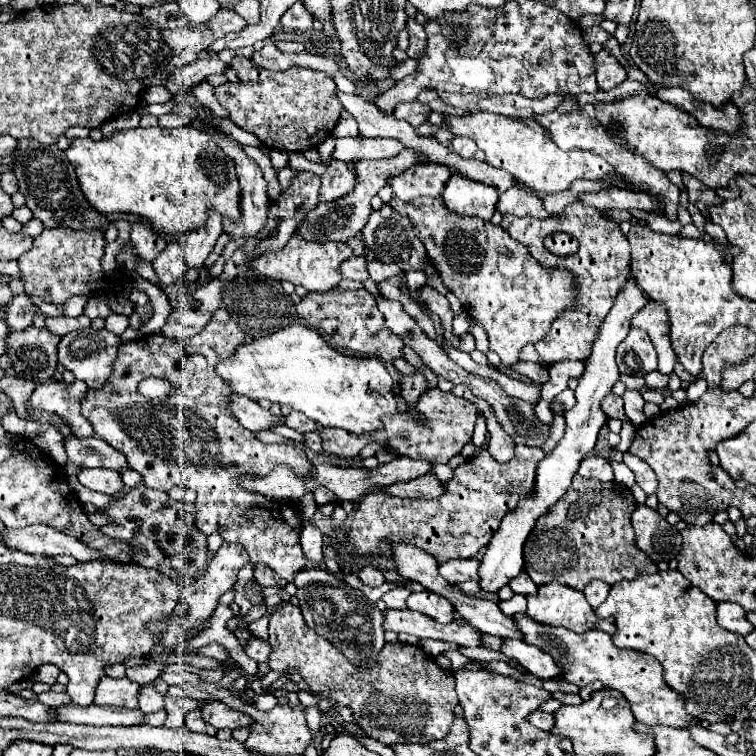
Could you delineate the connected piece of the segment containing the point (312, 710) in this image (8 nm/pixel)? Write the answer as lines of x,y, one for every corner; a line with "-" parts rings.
309,706
305,709
305,714
306,714
306,720
307,720
308,726
311,730
311,733
314,739
319,729
319,723
321,720
321,712
317,708
313,706

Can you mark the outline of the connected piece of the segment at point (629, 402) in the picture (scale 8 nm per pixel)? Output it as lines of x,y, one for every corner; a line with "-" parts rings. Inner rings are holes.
625,391
625,393
623,393
623,401
625,401
625,415
629,417
629,421
631,421
635,427
643,425
643,423
647,421
647,417
645,417
645,413
643,413
645,401
643,401
641,393
639,393
639,391

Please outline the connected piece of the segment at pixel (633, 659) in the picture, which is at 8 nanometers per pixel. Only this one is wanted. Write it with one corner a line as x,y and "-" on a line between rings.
527,613
511,615
513,621
517,621
517,627
521,629
523,641
529,645
539,647
541,651
549,653
565,673
561,677
569,683
575,683
577,687
589,685
593,681
601,681
611,689
617,689
625,695
627,703
631,705
631,711
637,721
645,725
669,725
669,727
687,727
695,719
685,711
683,697
673,691
663,681
663,669
659,661
645,653
619,649
613,645
611,635
603,631
585,631
585,633
573,633
565,627
555,625
541,625
537,621
531,621

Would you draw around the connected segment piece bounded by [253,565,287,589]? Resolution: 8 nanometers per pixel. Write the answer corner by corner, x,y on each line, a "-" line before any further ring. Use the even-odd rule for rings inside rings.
255,565
253,575
255,575
255,581
259,585
273,585
279,589
283,589
287,585
287,581
283,577
277,577
277,573
273,573
267,565

